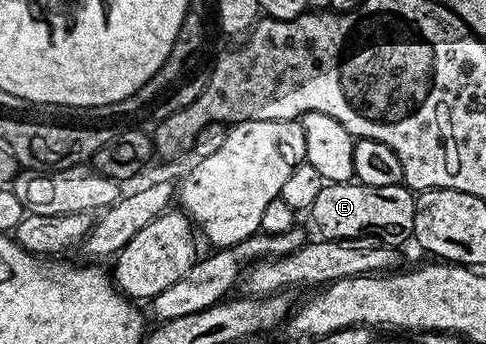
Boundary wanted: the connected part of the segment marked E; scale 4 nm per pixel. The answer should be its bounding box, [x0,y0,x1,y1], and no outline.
[310,182,416,247]

